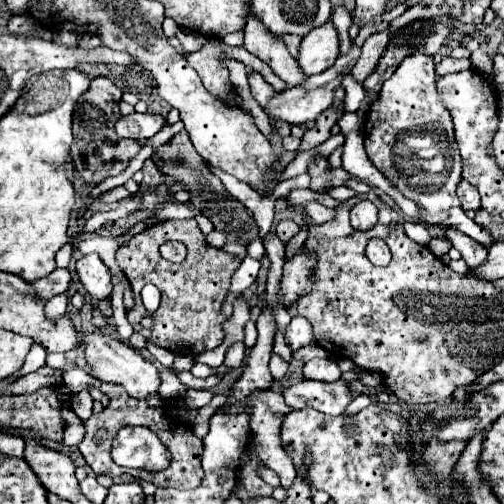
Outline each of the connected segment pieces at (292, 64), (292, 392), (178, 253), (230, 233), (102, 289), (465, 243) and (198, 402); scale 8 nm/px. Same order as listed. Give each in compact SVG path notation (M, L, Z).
M247 2L247 22L243 32L245 32L243 48L255 54L259 60L267 62L281 80L285 80L289 86L299 86L307 80L297 60L287 52L283 40L271 38L271 34L263 30L263 22L259 22L255 14L251 14L251 2Z
M303 380L295 386L283 390L283 398L295 410L301 408L315 408L319 412L339 416L351 402L351 390L345 380L337 380L331 384Z
M167 241L159 248L161 256L169 262L183 262L187 256L186 246L179 241Z
M181 130L165 146L161 146L159 150L155 150L155 154L159 154L163 158L161 172L167 174L167 176L179 178L179 182L185 184L185 188L191 192L191 204L195 204L197 208L203 210L203 214L213 222L215 230L227 234L227 242L249 244L253 238L257 238L257 224L255 224L251 212L225 190L225 186L221 184L221 180L215 174L211 174L205 168L203 158L195 152L195 148L193 148L193 144L189 140L189 134L185 130Z
M87 254L77 262L77 274L87 290L87 294L95 300L109 300L111 296L111 276L109 268L101 262L97 254Z
M443 227L446 233L446 238L453 242L453 247L459 248L463 259L470 268L478 268L485 261L488 250L481 246L478 242L473 242L471 238L463 236L461 232L448 227Z
M189 389L186 392L185 403L188 407L199 409L208 404L212 397L213 394L208 390Z

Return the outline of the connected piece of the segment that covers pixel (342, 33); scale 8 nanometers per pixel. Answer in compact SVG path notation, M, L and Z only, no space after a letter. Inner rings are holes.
M337 6L337 8L333 10L333 24L335 24L337 32L339 32L341 52L347 52L347 48L353 46L353 42L351 42L351 38L349 38L349 26L353 24L353 22L351 22L351 14L349 14L343 6Z

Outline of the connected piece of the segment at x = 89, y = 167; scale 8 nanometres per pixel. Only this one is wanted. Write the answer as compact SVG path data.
M93 78L91 86L85 94L79 96L79 102L75 104L75 114L73 114L73 144L71 144L71 156L75 170L79 176L89 182L89 186L101 182L107 176L121 174L127 166L129 160L139 152L139 144L135 140L119 138L115 134L115 120L121 118L119 114L119 102L121 100L121 90L109 80L109 78Z

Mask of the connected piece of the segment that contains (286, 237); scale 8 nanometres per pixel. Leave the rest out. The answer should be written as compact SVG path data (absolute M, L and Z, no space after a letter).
M281 220L281 222L277 224L277 228L275 228L277 238L279 238L281 242L285 242L285 244L287 244L297 232L299 232L299 226L297 226L293 220Z

